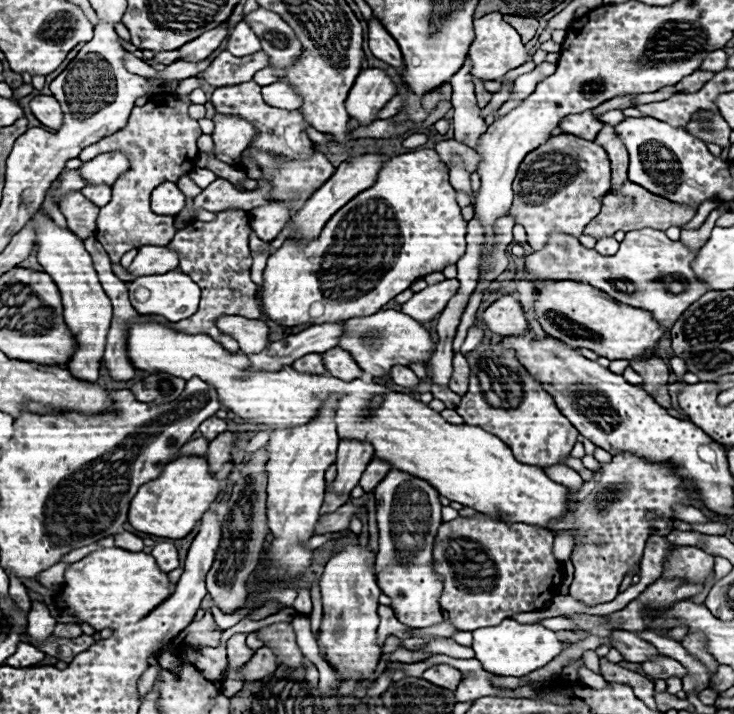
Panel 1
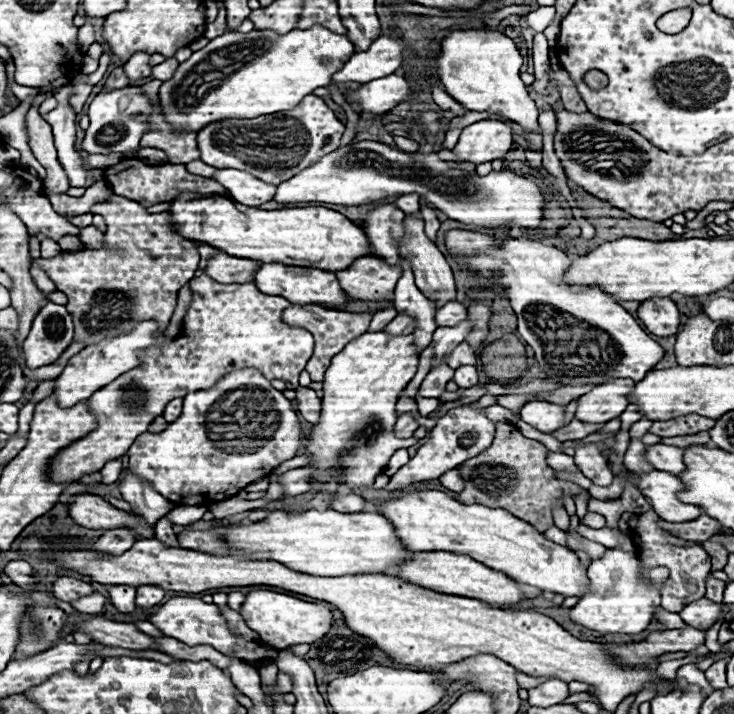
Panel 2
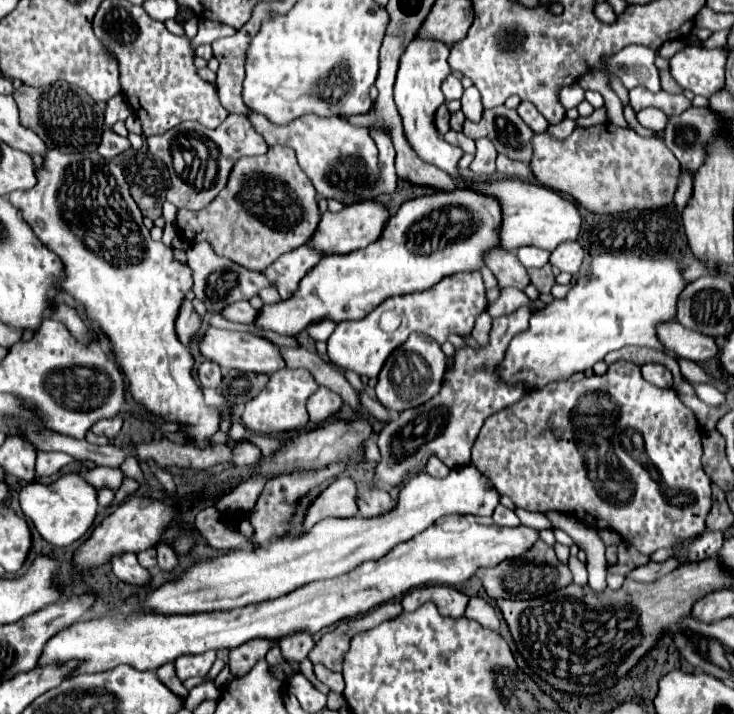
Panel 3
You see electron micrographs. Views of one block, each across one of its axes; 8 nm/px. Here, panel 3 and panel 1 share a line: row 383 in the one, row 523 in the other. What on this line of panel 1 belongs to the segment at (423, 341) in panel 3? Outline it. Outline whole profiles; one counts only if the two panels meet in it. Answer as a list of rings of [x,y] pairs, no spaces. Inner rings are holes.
[[[390,468],[390,472],[384,476],[384,480],[376,486],[376,508],[378,508],[378,532],[380,532],[380,546],[378,546],[378,558],[376,558],[376,576],[378,586],[382,594],[386,594],[392,600],[392,610],[396,618],[410,626],[410,628],[424,628],[432,626],[444,620],[442,610],[438,606],[438,594],[442,594],[442,578],[432,566],[432,548],[434,538],[438,532],[438,526],[442,524],[442,504],[440,494],[422,478],[414,478],[412,474],[406,474],[402,470]]]

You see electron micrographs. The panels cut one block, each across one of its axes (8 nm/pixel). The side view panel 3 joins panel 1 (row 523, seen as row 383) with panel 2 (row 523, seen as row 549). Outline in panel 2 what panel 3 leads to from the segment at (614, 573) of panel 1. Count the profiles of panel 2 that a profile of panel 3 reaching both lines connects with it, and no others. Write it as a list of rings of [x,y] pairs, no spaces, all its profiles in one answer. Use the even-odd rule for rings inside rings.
[[[650,508],[648,512],[642,512],[636,516],[636,528],[632,532],[632,540],[638,546],[638,558],[644,570],[656,568],[656,566],[664,566],[670,570],[668,578],[662,582],[660,588],[660,606],[670,610],[670,612],[678,612],[682,610],[682,606],[700,600],[704,596],[704,588],[706,588],[706,578],[712,570],[710,564],[710,556],[708,552],[702,548],[700,542],[692,542],[690,546],[674,546],[668,542],[668,536],[672,536],[672,532],[660,528],[660,516]]]

